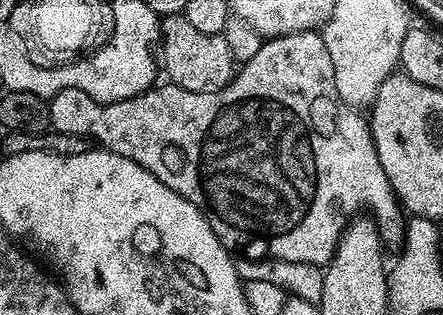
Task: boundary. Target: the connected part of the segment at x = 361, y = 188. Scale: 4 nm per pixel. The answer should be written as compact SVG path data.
M320 30L300 31L290 35L266 38L261 44L259 53L255 53L255 57L251 57L251 61L240 64L233 80L222 91L191 93L170 82L166 82L164 86L154 85L144 91L142 95L114 103L96 103L90 95L83 93L83 89L68 87L48 100L50 128L68 135L84 135L104 150L119 153L119 157L127 157L131 161L135 161L135 165L147 169L156 179L163 181L163 185L167 185L167 189L179 193L179 197L191 201L191 205L195 205L207 217L215 237L219 237L221 244L230 253L236 253L247 259L268 257L283 261L307 262L313 266L324 268L332 263L342 233L347 230L354 216L361 212L372 216L377 224L377 230L380 231L381 238L386 244L402 242L403 235L399 230L399 223L397 227L397 218L403 215L403 208L397 194L393 191L391 181L387 179L387 173L383 173L383 165L379 163L379 153L375 153L373 132L369 130L366 116L360 111L349 108L337 98L335 70Z

